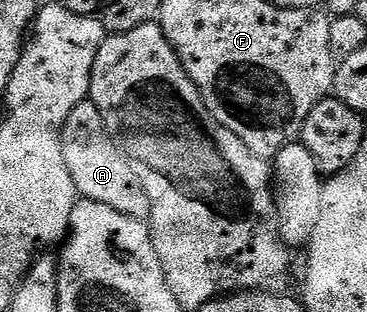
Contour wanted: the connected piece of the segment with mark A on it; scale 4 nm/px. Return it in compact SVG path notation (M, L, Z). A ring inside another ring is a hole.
M90 100L77 104L77 108L69 112L69 120L65 120L65 128L59 135L61 153L65 155L65 165L69 167L69 176L73 176L75 192L80 199L105 204L130 218L143 220L150 215L149 196L133 168L129 168L121 152L112 144L105 120L101 120L101 112L97 112L97 104Z

